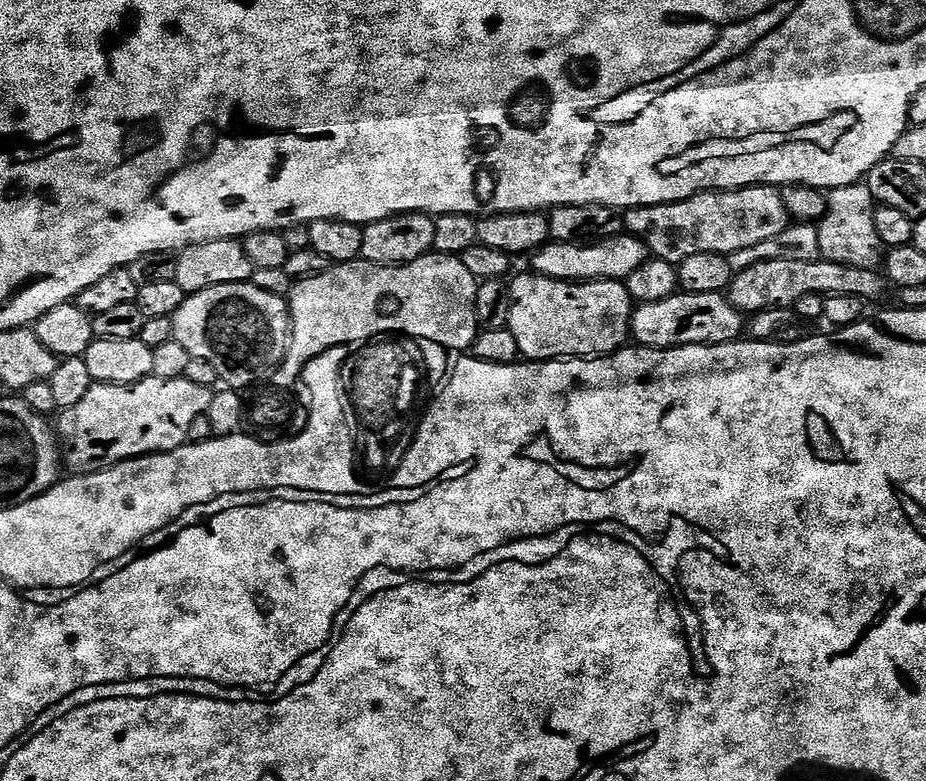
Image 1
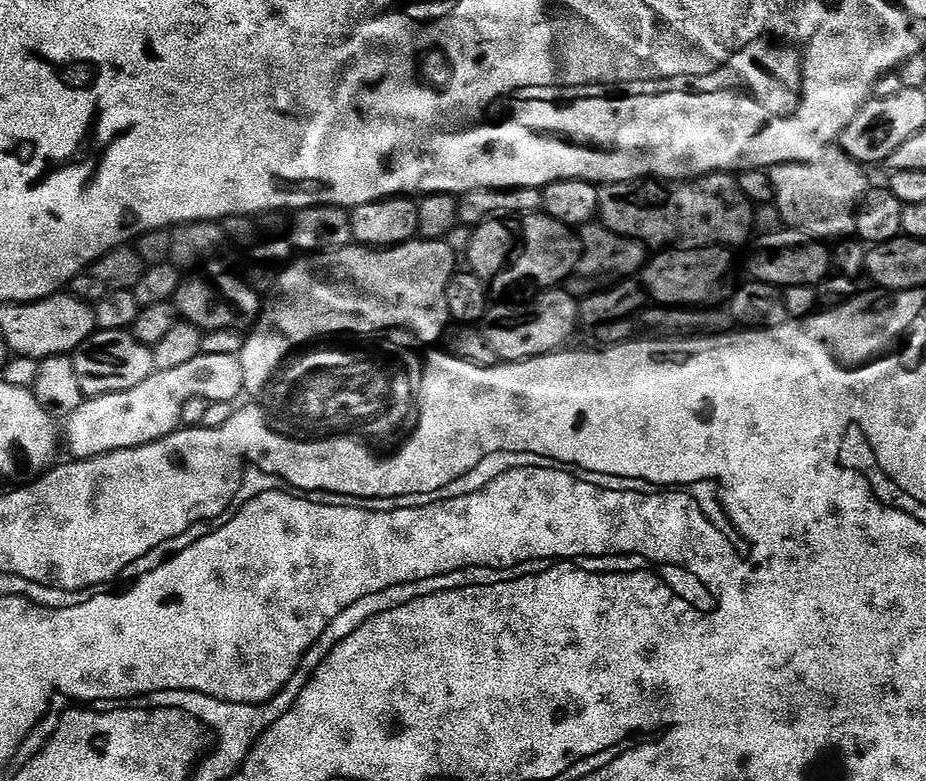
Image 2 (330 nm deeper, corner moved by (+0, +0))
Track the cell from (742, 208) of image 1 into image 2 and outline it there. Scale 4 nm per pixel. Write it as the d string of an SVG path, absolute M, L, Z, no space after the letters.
M709 174L691 180L628 180L625 184L605 184L598 198L599 223L614 234L636 240L652 250L669 246L729 246L740 244L754 232L754 206L742 194L732 174Z

